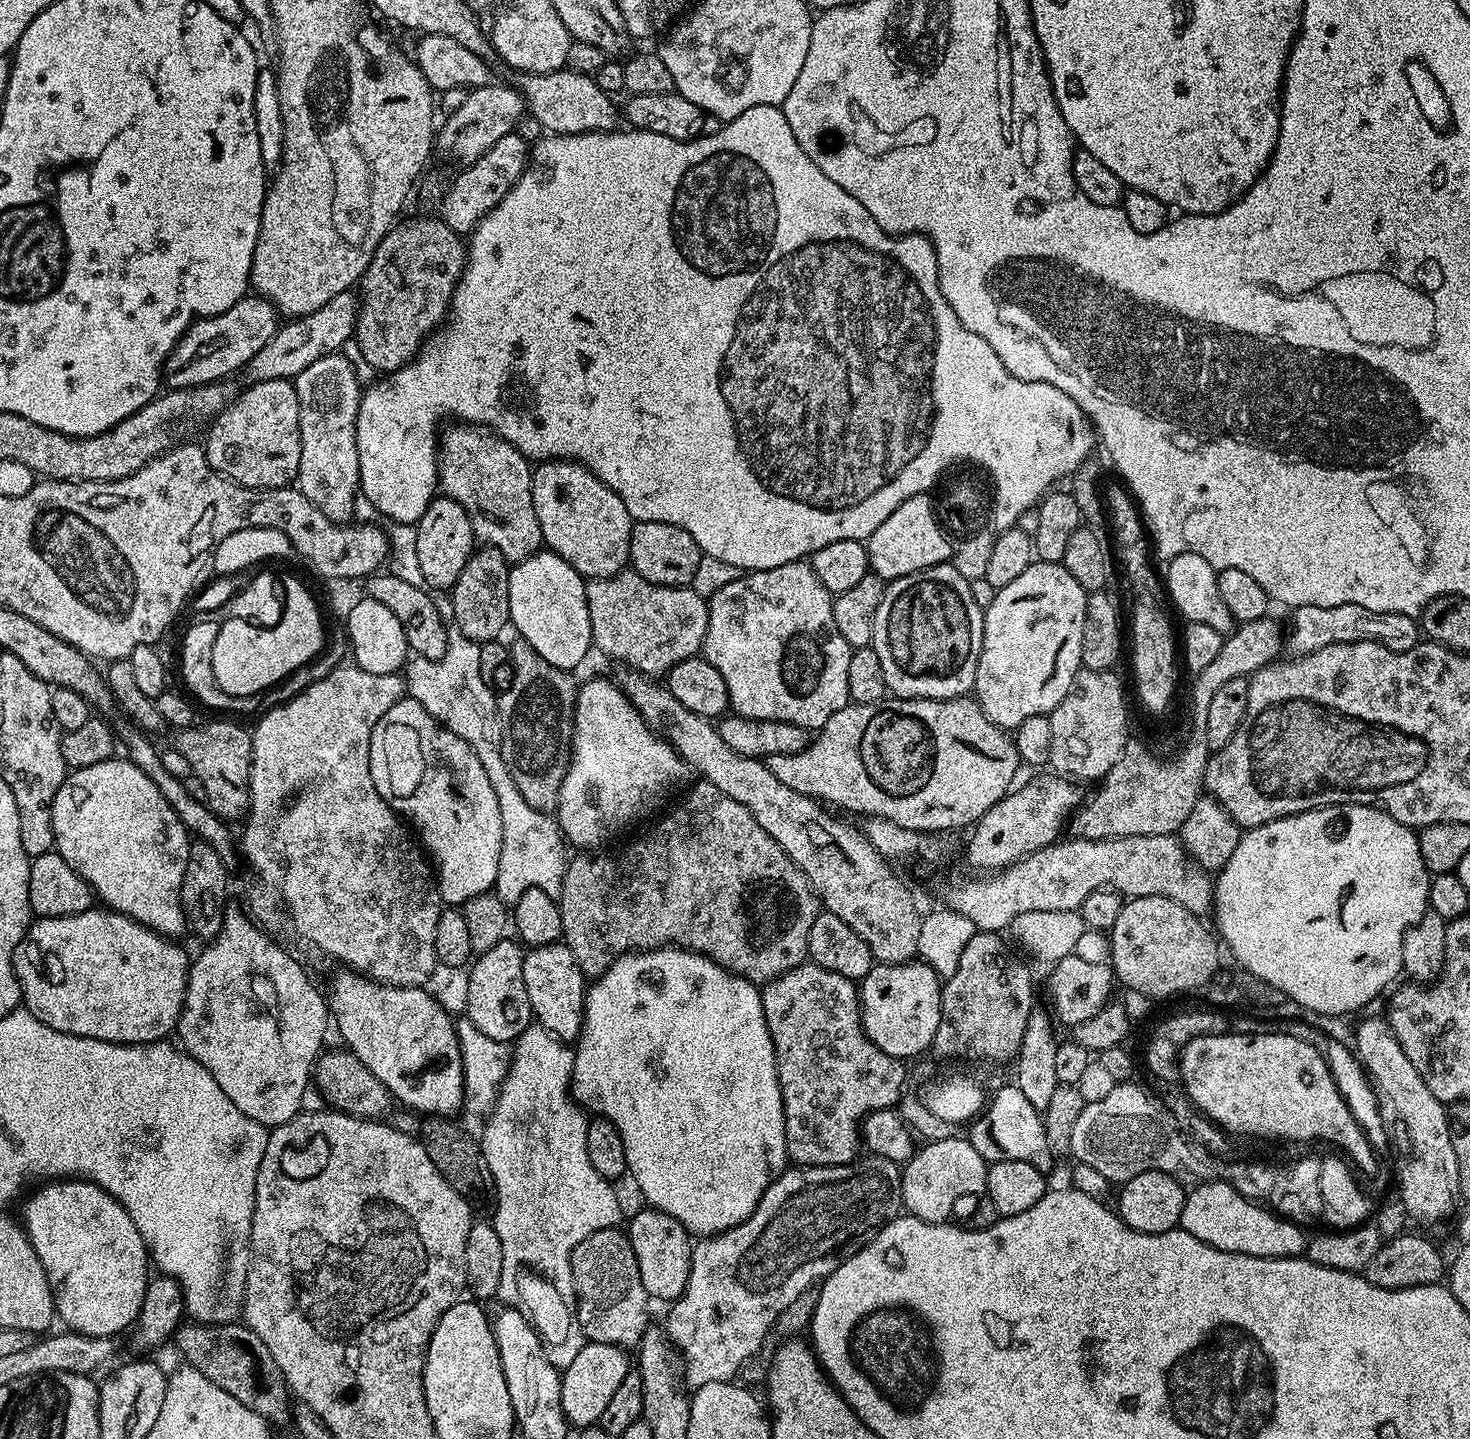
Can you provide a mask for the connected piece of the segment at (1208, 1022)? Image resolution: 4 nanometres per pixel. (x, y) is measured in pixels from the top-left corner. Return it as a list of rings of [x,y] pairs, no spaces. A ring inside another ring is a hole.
[[[1204,1008],[1198,1009],[1197,1012],[1176,1012],[1173,1016],[1168,1016],[1165,1020],[1157,1022],[1156,1029],[1153,1030],[1152,1037],[1149,1038],[1148,1045],[1144,1048],[1144,1064],[1148,1067],[1150,1075],[1157,1076],[1158,1079],[1165,1080],[1168,1084],[1177,1083],[1180,1080],[1180,1061],[1178,1059],[1180,1049],[1186,1047],[1191,1040],[1199,1036],[1221,1036],[1227,1032],[1250,1034],[1251,1036],[1281,1032],[1290,1038],[1302,1038],[1302,1042],[1310,1042],[1310,1046],[1314,1046],[1324,1055],[1324,1059],[1328,1062],[1328,1068],[1332,1071],[1332,1081],[1336,1083],[1338,1090],[1344,1095],[1348,1108],[1360,1124],[1361,1130],[1366,1134],[1368,1144],[1374,1150],[1381,1150],[1380,1148],[1387,1146],[1388,1128],[1384,1125],[1384,1116],[1380,1113],[1379,1106],[1376,1105],[1377,1093],[1359,1059],[1354,1055],[1353,1049],[1342,1046],[1342,1042],[1334,1042],[1329,1036],[1322,1034],[1317,1028],[1306,1026],[1301,1020],[1265,1020],[1247,1014],[1229,1015],[1224,1010]]]

